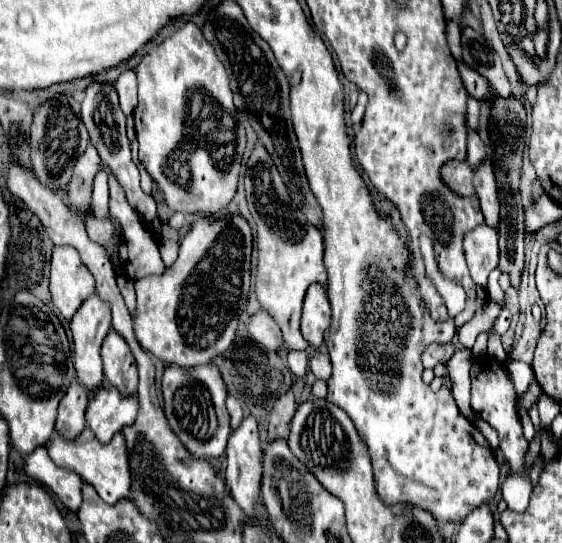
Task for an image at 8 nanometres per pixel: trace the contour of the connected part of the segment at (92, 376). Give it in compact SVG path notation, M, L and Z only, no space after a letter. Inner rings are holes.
M99 293L91 295L91 299L85 299L83 307L79 307L77 315L71 319L71 335L73 335L73 347L75 347L75 371L77 371L79 383L89 391L95 391L103 383L99 349L109 329L111 329L111 307L107 307L107 303L99 299Z

